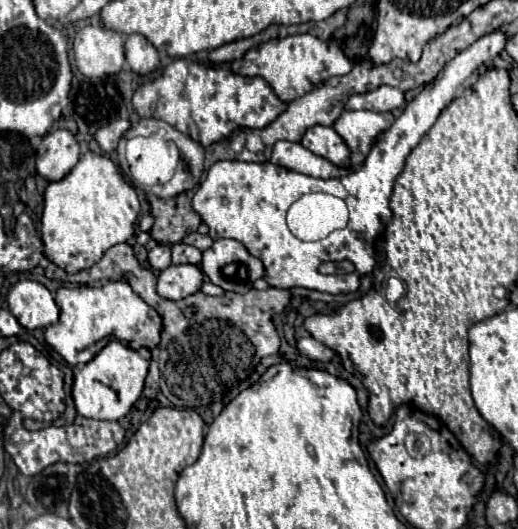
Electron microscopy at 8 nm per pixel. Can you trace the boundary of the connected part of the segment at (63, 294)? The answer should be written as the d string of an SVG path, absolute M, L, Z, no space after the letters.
M108 281L102 287L58 287L54 299L60 309L60 319L45 330L44 339L68 363L76 361L76 351L86 349L102 337L114 337L132 349L142 345L152 349L160 343L162 317L154 307L144 303L144 299L138 297L126 281Z

